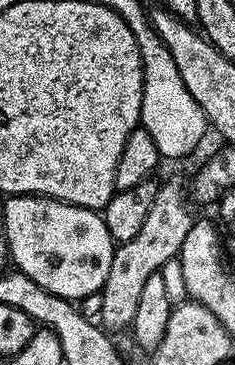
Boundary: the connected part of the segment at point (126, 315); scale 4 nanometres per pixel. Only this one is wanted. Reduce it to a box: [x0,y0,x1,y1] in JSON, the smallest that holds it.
[100,182,195,328]

